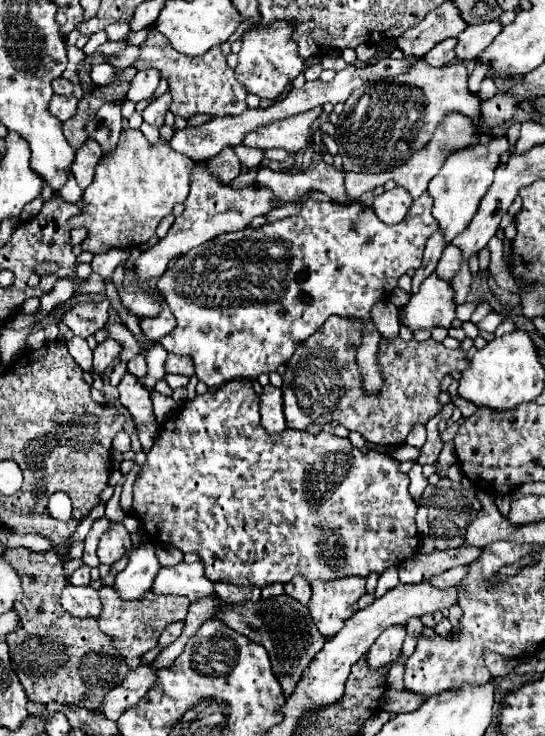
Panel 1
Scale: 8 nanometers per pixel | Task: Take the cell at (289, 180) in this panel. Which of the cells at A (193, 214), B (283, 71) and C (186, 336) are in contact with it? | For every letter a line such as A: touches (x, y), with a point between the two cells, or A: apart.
A: touches (269, 190)
B: apart
C: touches (340, 202)

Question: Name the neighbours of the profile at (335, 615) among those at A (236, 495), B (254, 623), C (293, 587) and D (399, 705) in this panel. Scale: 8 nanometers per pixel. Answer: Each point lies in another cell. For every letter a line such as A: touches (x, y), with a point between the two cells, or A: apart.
A: touches (338, 577)
B: touches (314, 623)
C: touches (311, 592)
D: apart

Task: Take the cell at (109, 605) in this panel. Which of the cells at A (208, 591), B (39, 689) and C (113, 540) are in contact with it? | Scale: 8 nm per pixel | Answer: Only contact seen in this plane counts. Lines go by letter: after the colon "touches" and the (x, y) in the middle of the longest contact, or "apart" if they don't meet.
A: touches (172, 594)
B: touches (114, 643)
C: apart

